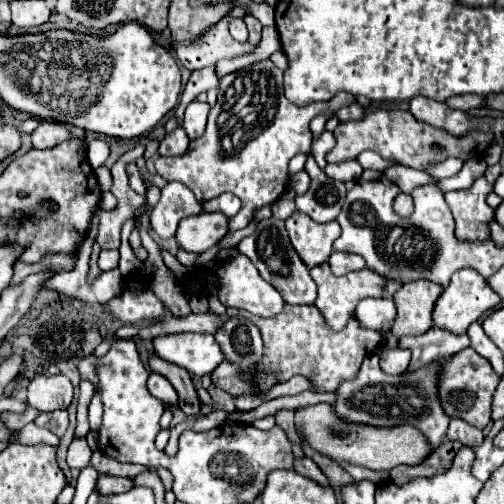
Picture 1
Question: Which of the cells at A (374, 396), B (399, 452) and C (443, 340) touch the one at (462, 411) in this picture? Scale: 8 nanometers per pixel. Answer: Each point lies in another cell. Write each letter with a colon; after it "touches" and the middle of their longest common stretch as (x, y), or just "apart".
A: touches (437, 396)
B: apart
C: touches (455, 353)

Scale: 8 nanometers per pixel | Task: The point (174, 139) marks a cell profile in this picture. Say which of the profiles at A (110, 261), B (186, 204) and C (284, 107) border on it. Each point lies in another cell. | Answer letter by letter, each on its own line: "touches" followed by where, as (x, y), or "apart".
A: apart
B: apart
C: touches (177, 155)

